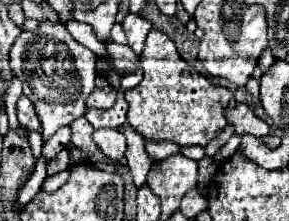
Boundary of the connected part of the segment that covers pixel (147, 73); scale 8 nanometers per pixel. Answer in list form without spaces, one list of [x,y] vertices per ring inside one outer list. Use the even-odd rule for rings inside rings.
[[[155,27],[149,31],[145,41],[141,69],[143,79],[137,87],[125,91],[125,101],[129,103],[127,121],[143,139],[171,141],[181,147],[205,147],[209,139],[227,125],[225,109],[231,109],[237,103],[233,93],[225,87],[213,85],[207,77],[193,73],[189,63],[177,53],[175,43]]]

